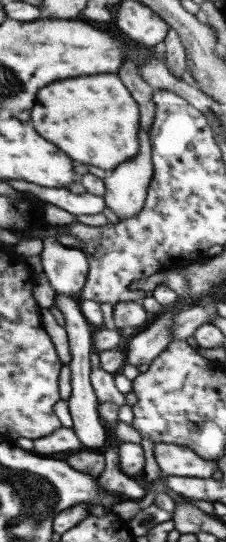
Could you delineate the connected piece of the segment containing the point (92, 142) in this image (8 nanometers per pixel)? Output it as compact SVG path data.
M113 73L49 83L37 91L29 115L31 127L75 163L87 163L108 171L137 153L137 104Z

